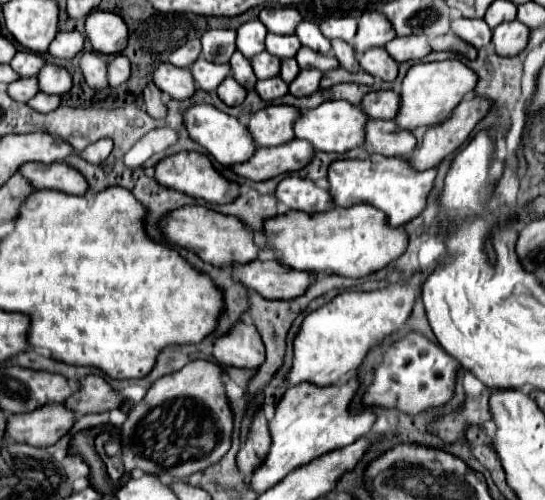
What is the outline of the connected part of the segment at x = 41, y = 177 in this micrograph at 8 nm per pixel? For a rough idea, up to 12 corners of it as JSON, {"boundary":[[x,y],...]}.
{"boundary":[[26,163],[36,189],[86,195],[84,175],[68,163]]}

